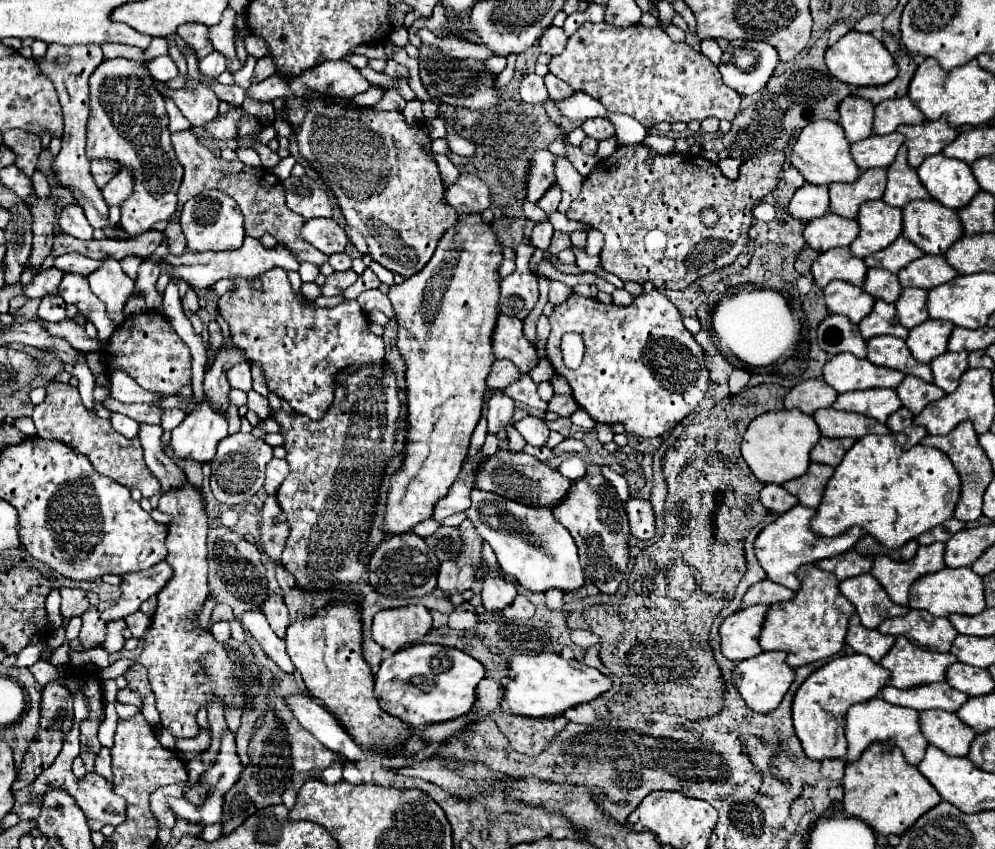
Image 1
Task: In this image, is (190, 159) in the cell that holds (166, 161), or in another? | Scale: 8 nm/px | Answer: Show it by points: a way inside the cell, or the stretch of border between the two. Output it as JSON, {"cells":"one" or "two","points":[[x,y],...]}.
{"cells":"two","points":[[167,222],[177,211],[177,194],[184,176],[184,168],[181,166],[172,145],[170,137],[172,134]]}

